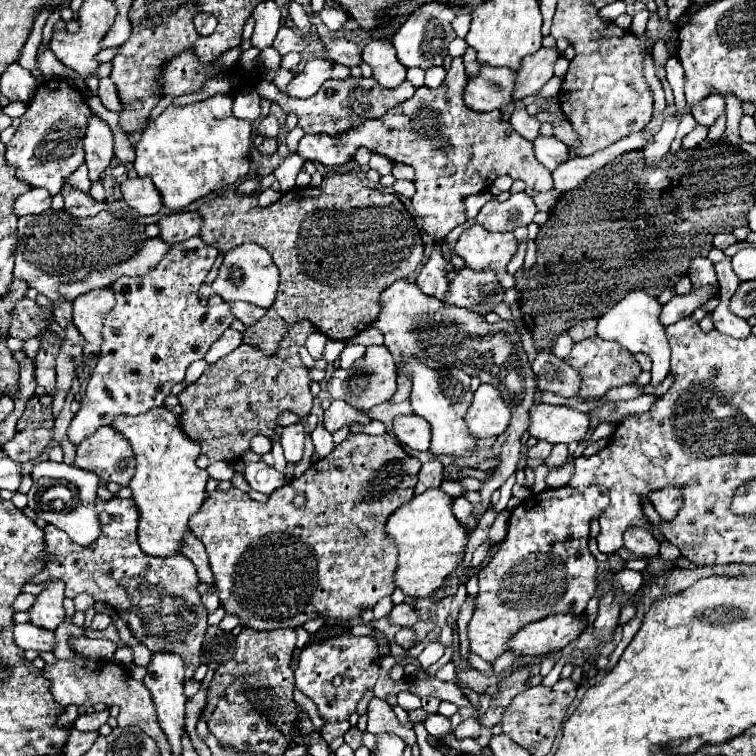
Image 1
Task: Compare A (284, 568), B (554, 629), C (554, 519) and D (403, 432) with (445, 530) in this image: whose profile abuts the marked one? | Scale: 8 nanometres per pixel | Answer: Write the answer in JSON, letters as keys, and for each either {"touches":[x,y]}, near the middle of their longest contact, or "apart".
{"A":{"touches":[393,541]},"B":"apart","C":"apart","D":"apart"}

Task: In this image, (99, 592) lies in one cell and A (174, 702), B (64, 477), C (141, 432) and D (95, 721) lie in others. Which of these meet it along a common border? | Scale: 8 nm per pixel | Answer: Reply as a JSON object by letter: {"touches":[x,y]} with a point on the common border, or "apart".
{"A":{"touches":[175,654]},"B":{"touches":[71,538]},"C":{"touches":[137,536]},"D":"apart"}

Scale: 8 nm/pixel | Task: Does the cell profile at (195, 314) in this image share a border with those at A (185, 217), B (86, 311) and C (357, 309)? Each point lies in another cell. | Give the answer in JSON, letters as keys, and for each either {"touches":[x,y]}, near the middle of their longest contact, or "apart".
{"A":{"touches":[185,239]},"B":{"touches":[104,318]},"C":{"touches":[209,244]}}

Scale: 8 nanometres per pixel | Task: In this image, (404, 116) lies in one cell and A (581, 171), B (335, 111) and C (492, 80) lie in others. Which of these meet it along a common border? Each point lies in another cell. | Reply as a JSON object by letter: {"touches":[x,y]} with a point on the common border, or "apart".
{"A":{"touches":[552,179]},"B":{"touches":[361,122]},"C":{"touches":[472,108]}}

